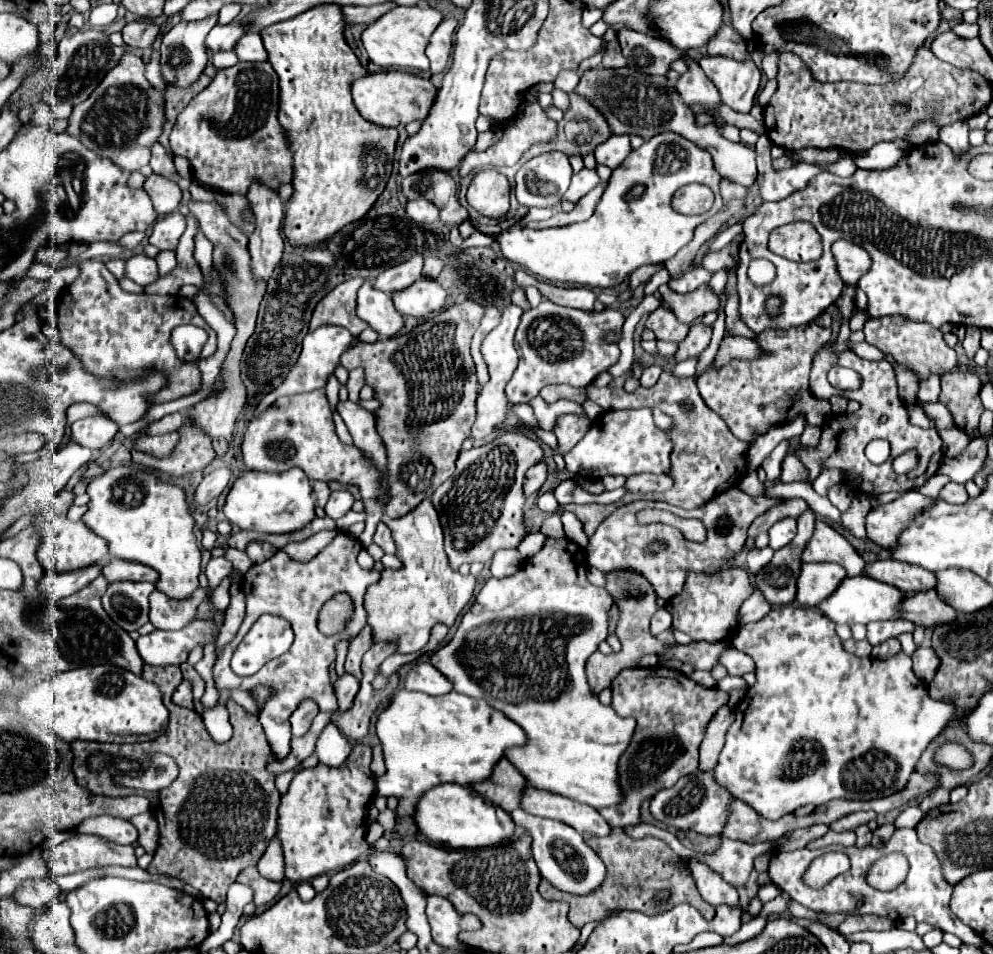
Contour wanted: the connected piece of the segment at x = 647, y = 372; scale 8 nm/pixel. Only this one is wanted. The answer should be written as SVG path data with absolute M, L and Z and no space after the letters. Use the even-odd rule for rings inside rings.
M649 366L649 368L645 368L643 374L641 374L641 378L639 378L641 386L643 386L643 388L653 386L653 384L659 380L659 374L661 374L661 372L663 372L661 366Z

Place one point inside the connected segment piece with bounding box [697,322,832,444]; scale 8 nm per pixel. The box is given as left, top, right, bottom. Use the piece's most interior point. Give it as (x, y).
(750, 395)

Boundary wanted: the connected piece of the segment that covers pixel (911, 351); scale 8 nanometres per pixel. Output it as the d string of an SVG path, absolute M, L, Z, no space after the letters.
M883 316L867 320L863 332L869 344L877 346L883 352L889 352L895 362L907 364L911 370L919 374L919 378L927 378L929 374L943 374L957 366L957 354L953 348L945 344L941 330L931 328L925 322L911 322L909 318L899 316Z

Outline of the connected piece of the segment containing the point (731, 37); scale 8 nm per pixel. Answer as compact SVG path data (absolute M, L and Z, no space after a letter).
M723 24L723 30L719 30L719 34L715 38L711 38L711 42L707 42L707 52L711 56L723 54L723 56L731 56L731 58L745 58L747 42L743 38L739 38L739 34L729 24Z

